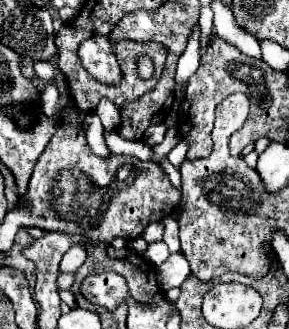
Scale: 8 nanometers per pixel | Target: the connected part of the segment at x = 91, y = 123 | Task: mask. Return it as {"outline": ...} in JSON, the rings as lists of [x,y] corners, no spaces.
{"outline":[[[86,113],[84,133],[86,133],[86,139],[88,139],[88,145],[90,145],[92,153],[96,153],[102,159],[110,159],[114,155],[104,141],[104,127],[100,123],[100,117],[96,117],[96,113]]]}

